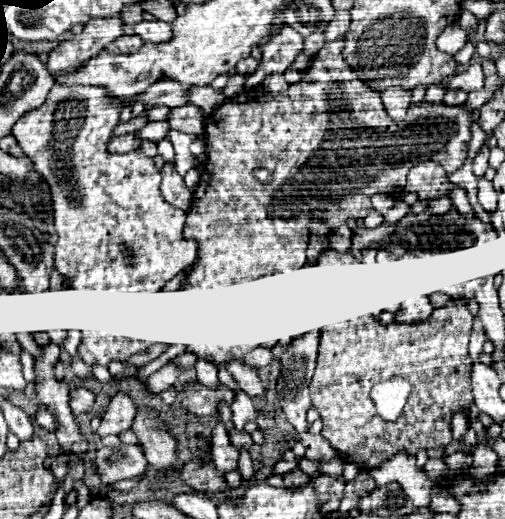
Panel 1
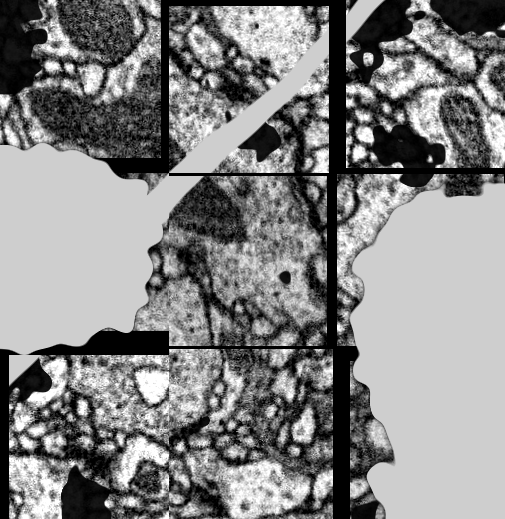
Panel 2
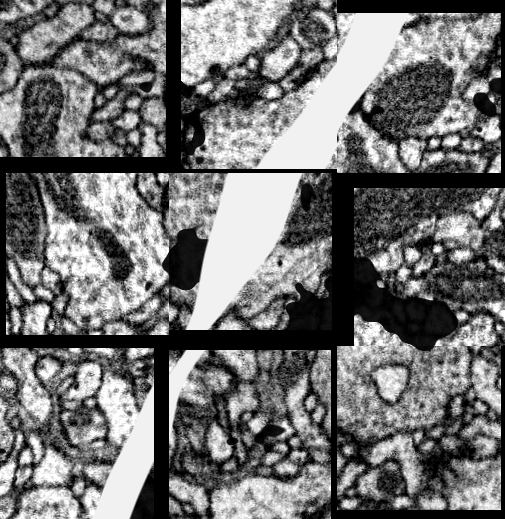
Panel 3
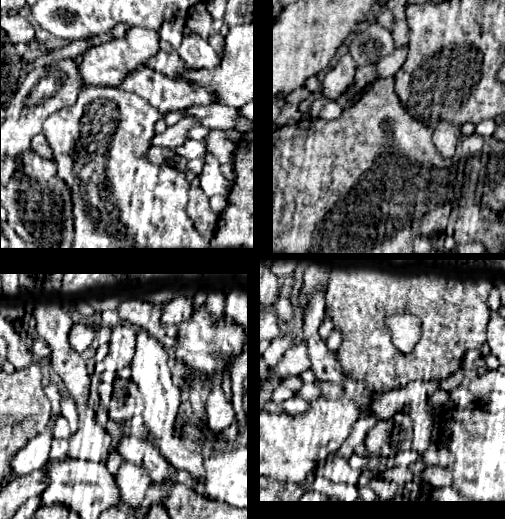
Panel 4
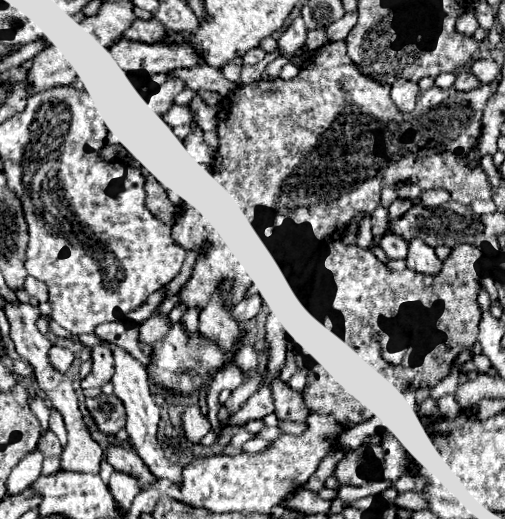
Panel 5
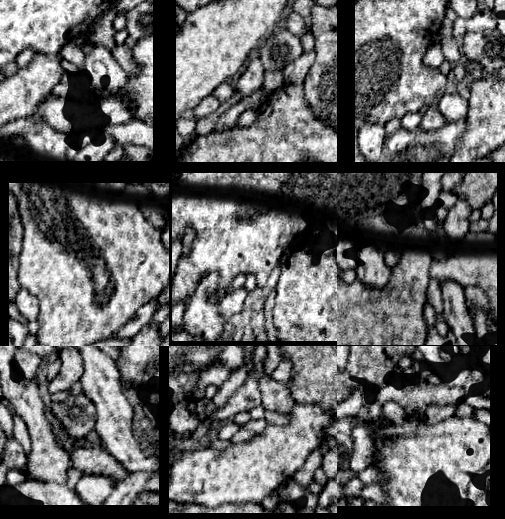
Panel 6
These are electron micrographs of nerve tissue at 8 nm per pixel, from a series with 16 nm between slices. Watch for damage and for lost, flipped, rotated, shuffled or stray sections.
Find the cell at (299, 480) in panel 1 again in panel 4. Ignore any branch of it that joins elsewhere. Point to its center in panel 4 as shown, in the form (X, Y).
(297, 405)

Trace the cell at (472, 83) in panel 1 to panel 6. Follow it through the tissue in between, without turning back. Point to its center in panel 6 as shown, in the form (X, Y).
(452, 106)

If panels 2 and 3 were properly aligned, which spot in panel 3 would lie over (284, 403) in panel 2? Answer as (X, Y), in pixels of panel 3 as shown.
(240, 418)

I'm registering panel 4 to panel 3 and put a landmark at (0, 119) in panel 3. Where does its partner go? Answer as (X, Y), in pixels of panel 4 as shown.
(55, 135)

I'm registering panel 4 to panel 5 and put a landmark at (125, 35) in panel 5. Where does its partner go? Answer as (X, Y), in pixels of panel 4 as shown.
(148, 65)

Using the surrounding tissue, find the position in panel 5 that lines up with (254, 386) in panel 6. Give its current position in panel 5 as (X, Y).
(268, 392)

